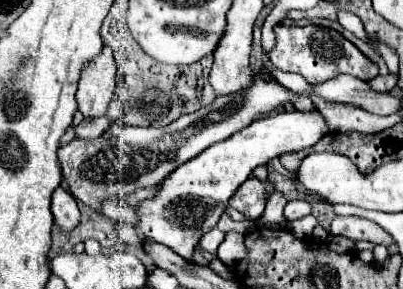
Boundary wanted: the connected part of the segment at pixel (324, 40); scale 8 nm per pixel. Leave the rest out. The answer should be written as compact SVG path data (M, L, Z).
M274 26L276 46L270 50L270 60L276 68L284 72L302 74L308 84L320 84L336 74L350 74L360 80L372 80L378 76L378 66L370 62L352 42L348 42L340 32L322 26Z

